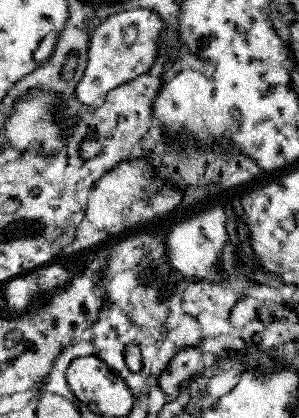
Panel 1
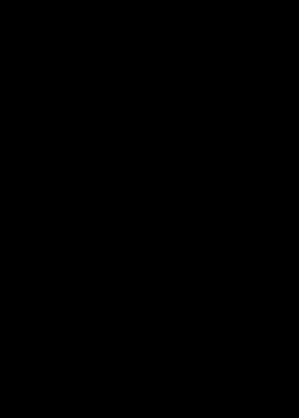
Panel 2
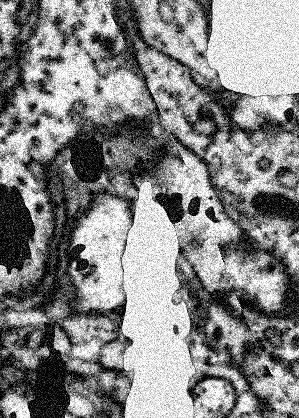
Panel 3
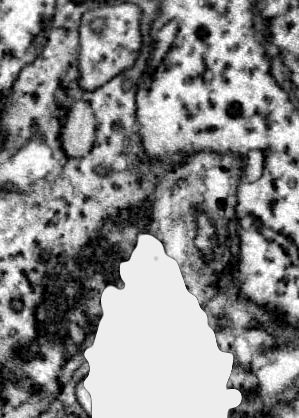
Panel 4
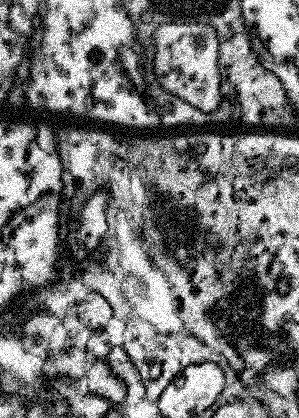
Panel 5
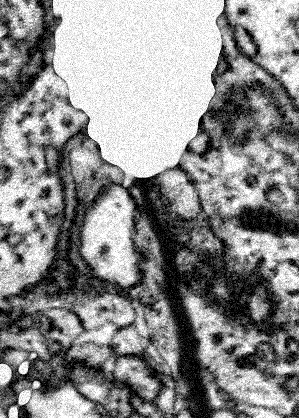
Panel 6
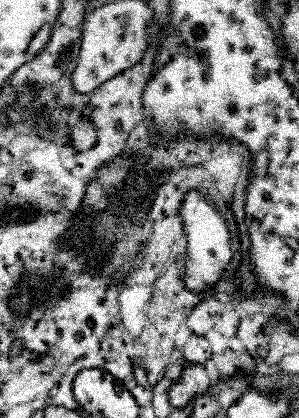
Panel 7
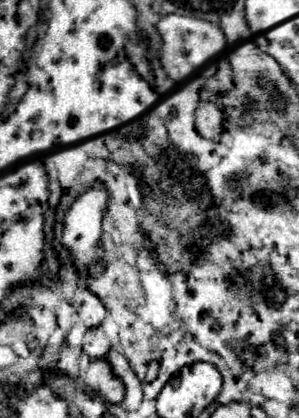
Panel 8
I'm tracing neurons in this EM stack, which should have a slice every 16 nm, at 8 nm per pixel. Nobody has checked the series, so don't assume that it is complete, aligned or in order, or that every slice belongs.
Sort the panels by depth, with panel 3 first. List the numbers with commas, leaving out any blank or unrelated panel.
3, 1, 6, 7, 8, 5, 4

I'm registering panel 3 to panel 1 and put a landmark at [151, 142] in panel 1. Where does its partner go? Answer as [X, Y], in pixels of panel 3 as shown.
[160, 140]

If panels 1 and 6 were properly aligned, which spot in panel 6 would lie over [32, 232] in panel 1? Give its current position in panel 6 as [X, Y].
[252, 224]

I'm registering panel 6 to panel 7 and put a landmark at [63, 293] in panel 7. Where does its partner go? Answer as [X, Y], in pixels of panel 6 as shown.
[215, 298]

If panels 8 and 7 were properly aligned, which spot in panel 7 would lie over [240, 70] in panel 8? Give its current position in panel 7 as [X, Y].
[51, 83]

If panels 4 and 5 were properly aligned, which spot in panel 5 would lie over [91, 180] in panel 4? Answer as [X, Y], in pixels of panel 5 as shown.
[209, 159]

